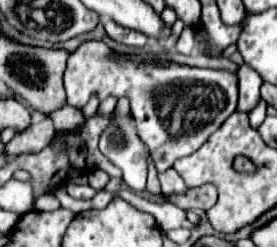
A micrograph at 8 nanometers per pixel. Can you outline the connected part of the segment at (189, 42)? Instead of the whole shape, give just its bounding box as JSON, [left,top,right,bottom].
[175,26,194,55]

